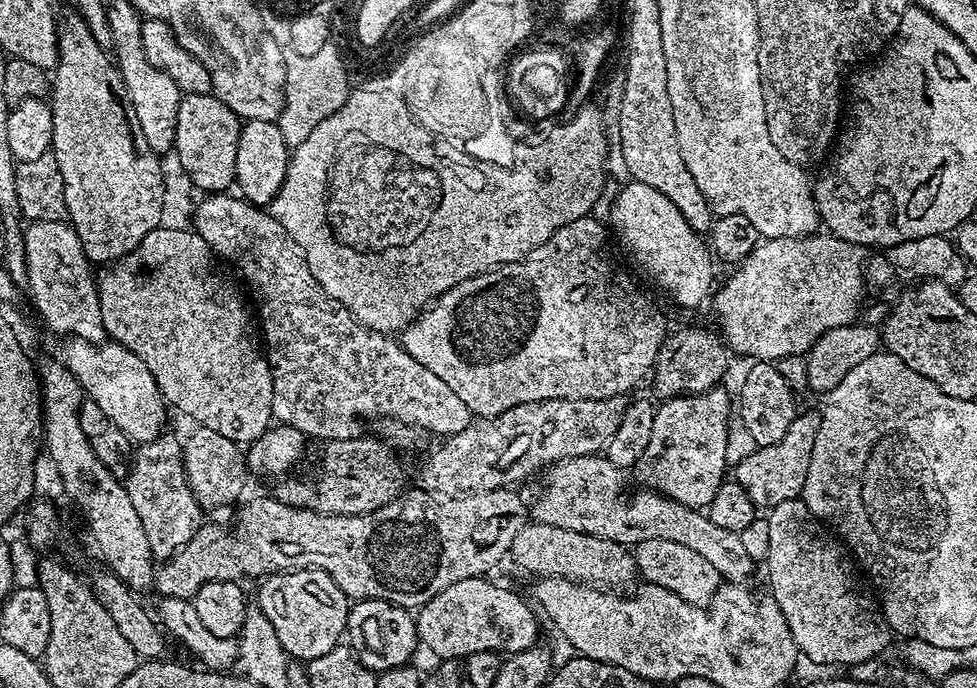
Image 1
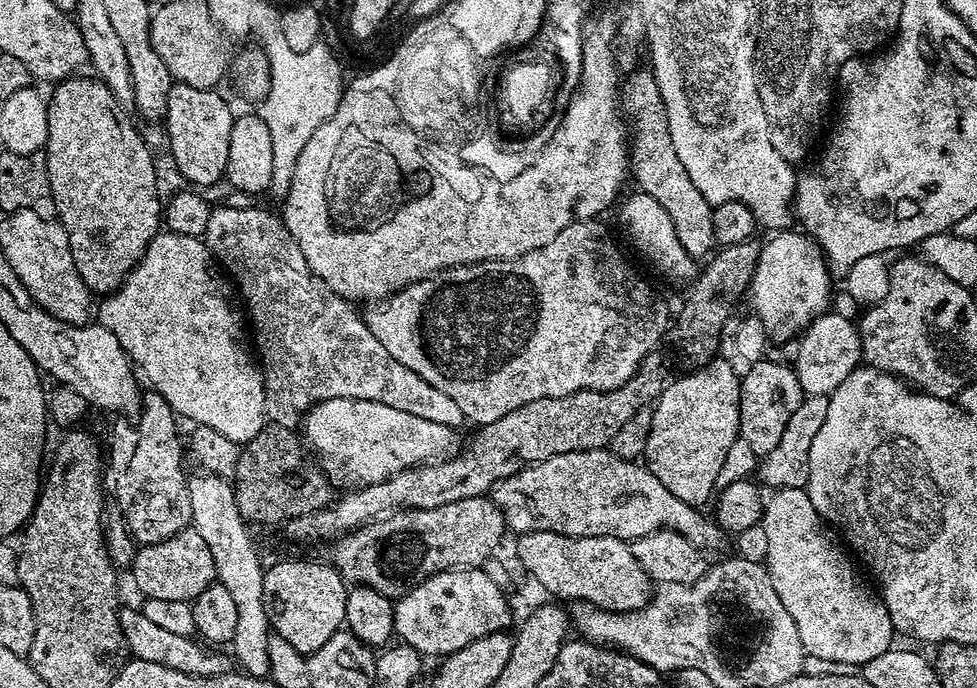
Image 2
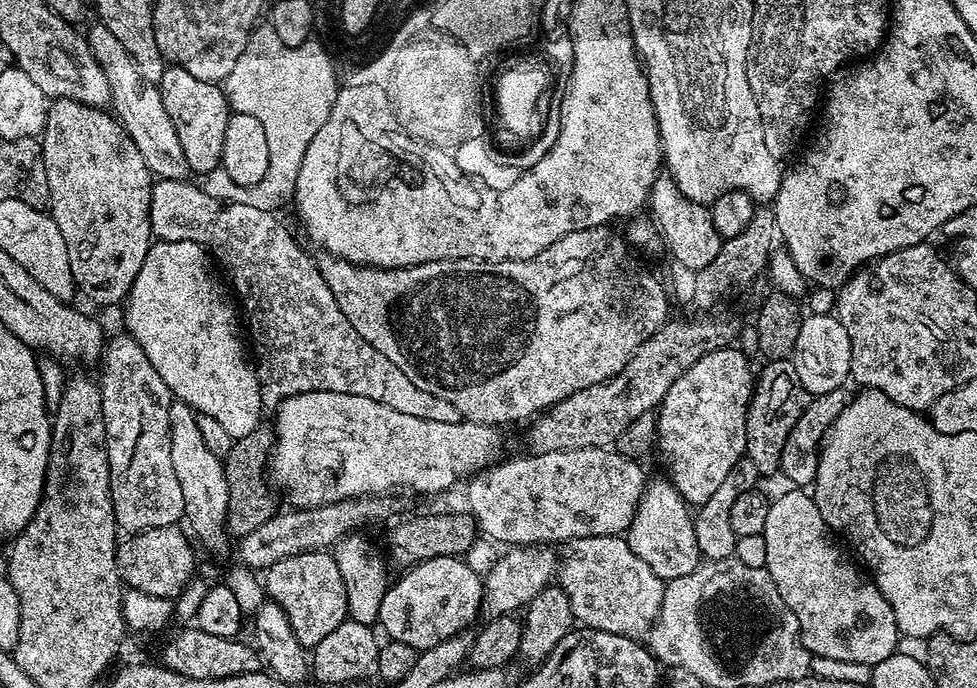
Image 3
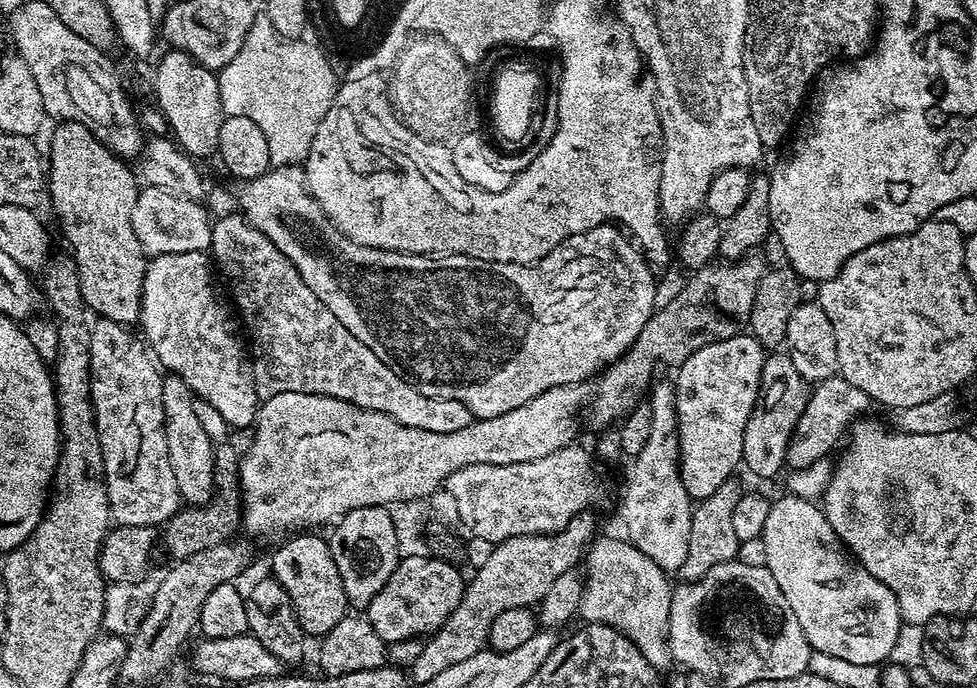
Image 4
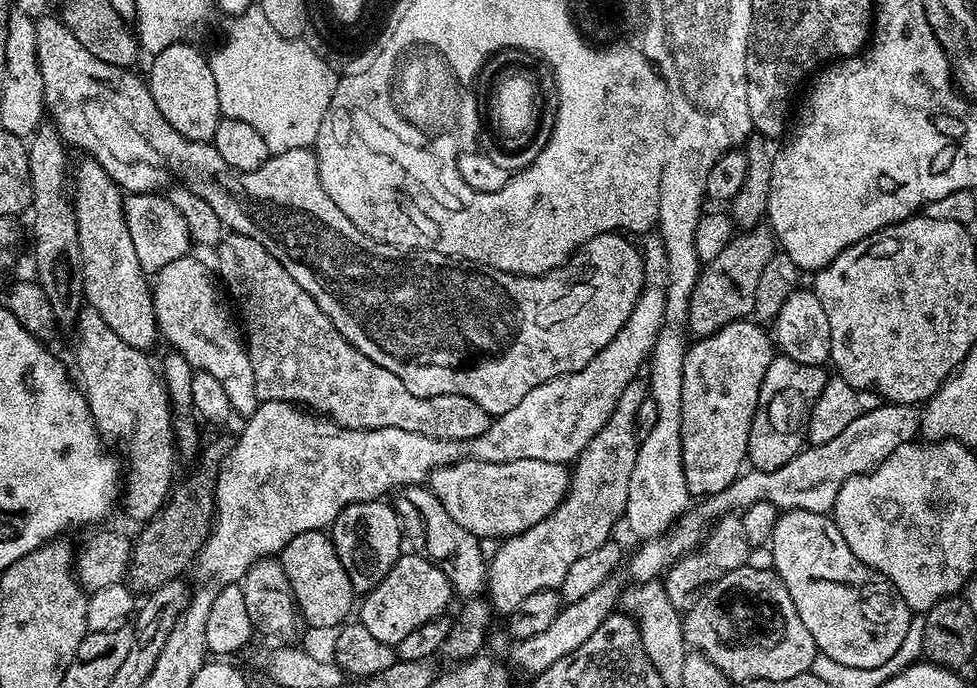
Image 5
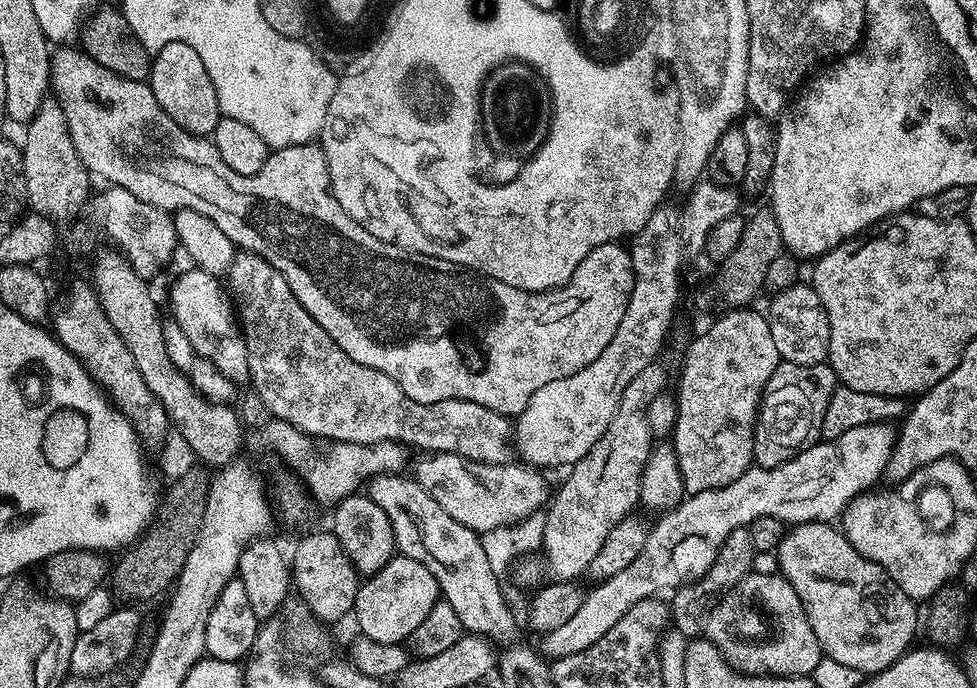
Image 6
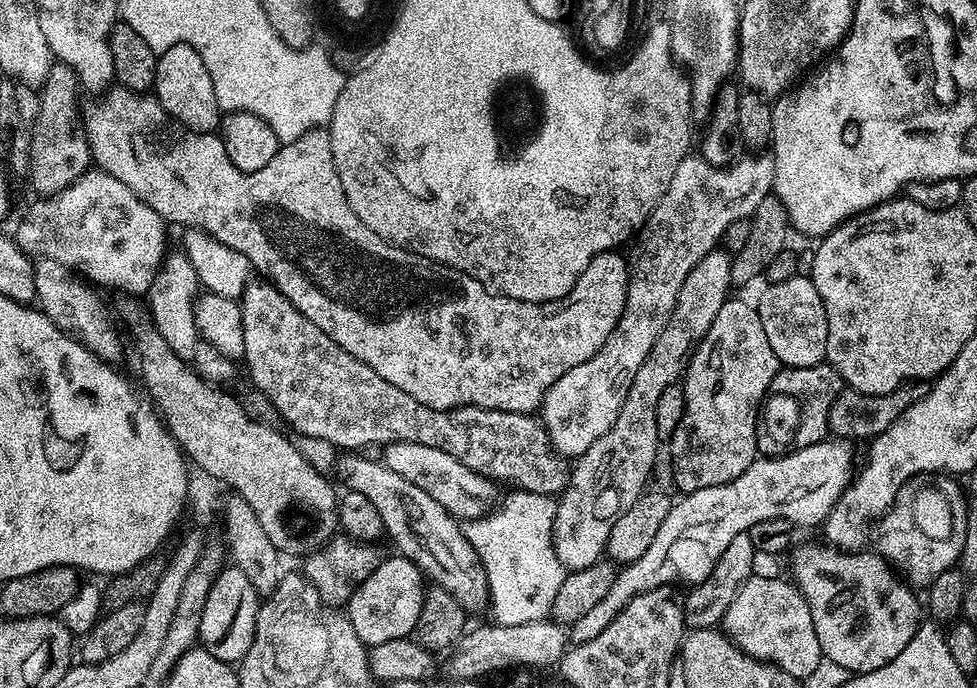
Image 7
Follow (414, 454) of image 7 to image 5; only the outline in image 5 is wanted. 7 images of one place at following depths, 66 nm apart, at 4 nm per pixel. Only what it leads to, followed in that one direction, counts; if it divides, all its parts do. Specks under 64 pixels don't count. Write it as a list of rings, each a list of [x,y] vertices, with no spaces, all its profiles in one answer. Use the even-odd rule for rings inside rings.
[[[465,458],[459,460],[457,464],[447,464],[441,468],[435,468],[426,484],[432,489],[438,502],[442,502],[446,514],[450,514],[450,518],[454,518],[454,522],[458,522],[458,526],[470,530],[470,534],[495,541],[497,538],[522,534],[526,530],[530,530],[530,526],[538,526],[538,522],[542,522],[555,511],[568,494],[570,472],[565,465],[554,462],[519,460],[499,464],[498,462],[482,462]]]

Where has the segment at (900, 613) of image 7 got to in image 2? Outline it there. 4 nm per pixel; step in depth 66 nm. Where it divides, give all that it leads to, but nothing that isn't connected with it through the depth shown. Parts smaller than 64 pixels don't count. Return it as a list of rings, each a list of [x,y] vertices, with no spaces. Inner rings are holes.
[[[786,488],[777,491],[773,496],[776,497],[773,500],[769,499],[764,505],[762,521],[768,547],[766,579],[772,585],[773,591],[776,592],[786,610],[786,614],[790,614],[805,653],[809,657],[817,656],[818,659],[825,660],[828,664],[863,666],[891,649],[894,644],[892,642],[894,629],[883,600],[878,598],[877,593],[871,587],[868,589],[856,577],[849,553],[839,543],[836,545],[824,533],[826,531],[825,525],[814,510],[812,503],[808,501],[805,489]]]

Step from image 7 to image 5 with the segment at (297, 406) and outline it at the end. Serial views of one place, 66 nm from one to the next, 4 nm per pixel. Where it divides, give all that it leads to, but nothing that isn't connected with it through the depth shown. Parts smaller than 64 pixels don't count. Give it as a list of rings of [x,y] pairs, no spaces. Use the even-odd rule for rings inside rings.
[[[229,231],[214,253],[220,263],[219,279],[234,304],[236,299],[235,307],[238,309],[243,335],[246,337],[250,366],[254,366],[257,401],[277,400],[307,406],[313,413],[336,421],[341,428],[397,428],[438,440],[470,442],[492,425],[493,417],[489,416],[486,410],[482,410],[478,402],[465,396],[410,394],[410,390],[402,386],[402,378],[398,378],[398,374],[390,374],[390,370],[378,366],[378,362],[370,362],[366,354],[359,352],[349,340],[338,334],[334,322],[330,322],[330,318],[326,318],[326,314],[318,310],[314,298],[310,298],[310,294],[306,294],[306,290],[302,290],[302,286],[298,286],[298,282],[290,278],[286,266],[282,266],[282,262],[278,262],[278,258],[274,258],[274,254],[270,254],[270,250],[262,246],[262,242],[254,242],[252,238]]]

